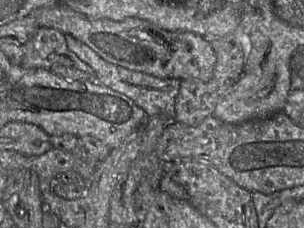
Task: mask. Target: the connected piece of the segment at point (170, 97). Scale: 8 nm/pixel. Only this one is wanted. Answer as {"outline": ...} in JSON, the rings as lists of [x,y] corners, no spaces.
{"outline":[[[66,34],[65,40],[68,49],[94,70],[94,79],[97,82],[130,98],[137,106],[143,109],[147,118],[159,116],[165,118],[167,121],[174,121],[176,114],[175,103],[181,80],[175,78],[158,78],[145,72],[123,68],[105,61],[89,46],[72,35]]]}

